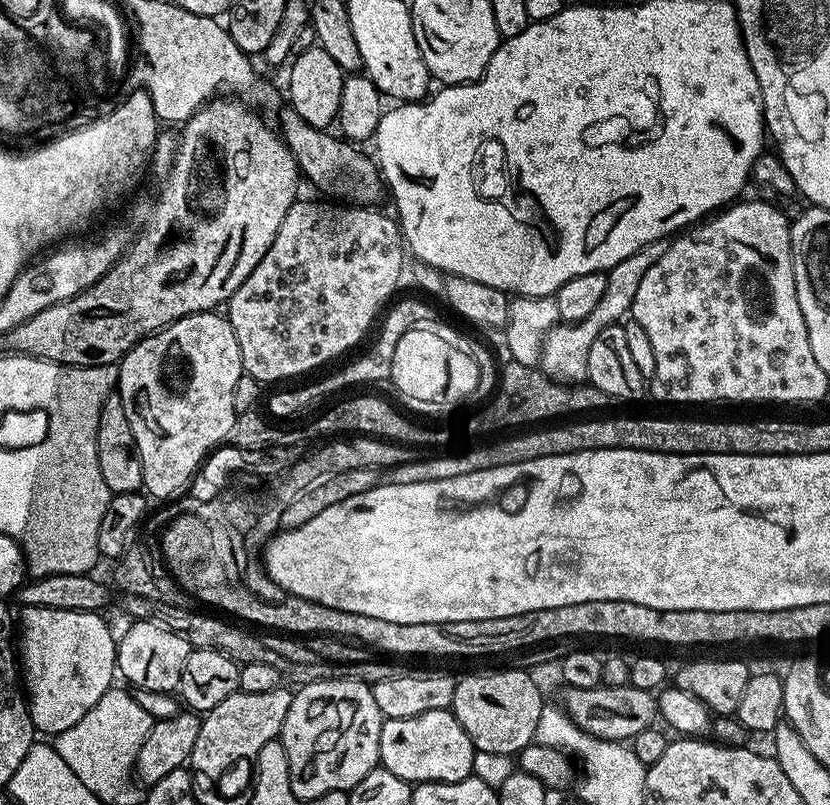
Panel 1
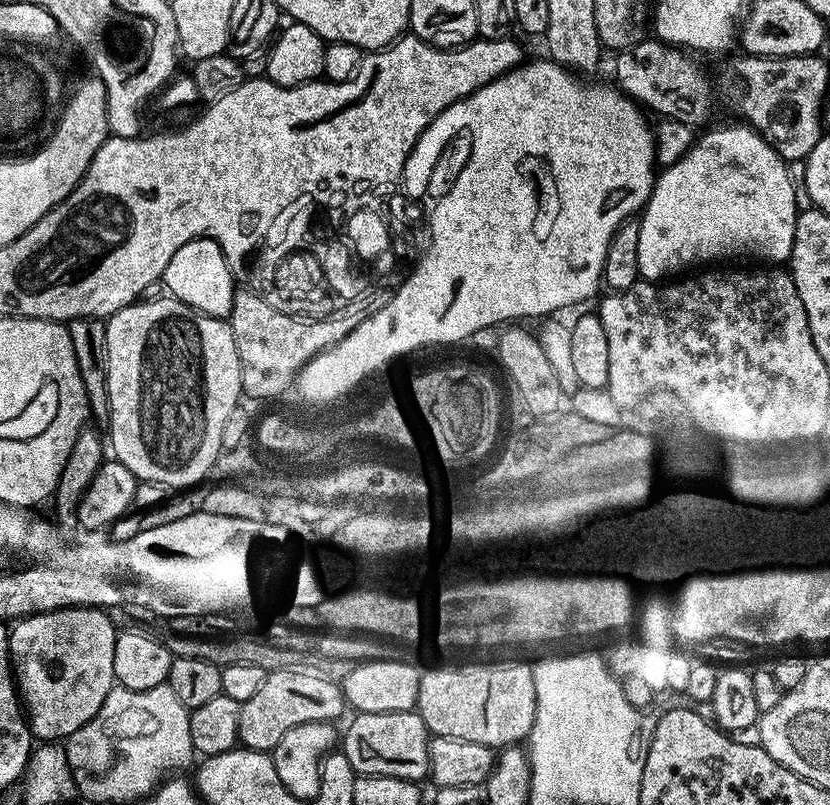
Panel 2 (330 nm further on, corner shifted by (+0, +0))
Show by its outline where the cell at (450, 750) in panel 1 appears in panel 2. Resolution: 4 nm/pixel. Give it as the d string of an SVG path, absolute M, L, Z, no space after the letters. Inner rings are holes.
M362 712L353 717L348 729L342 732L342 751L355 772L361 776L393 776L417 782L428 776L430 733L419 712Z

